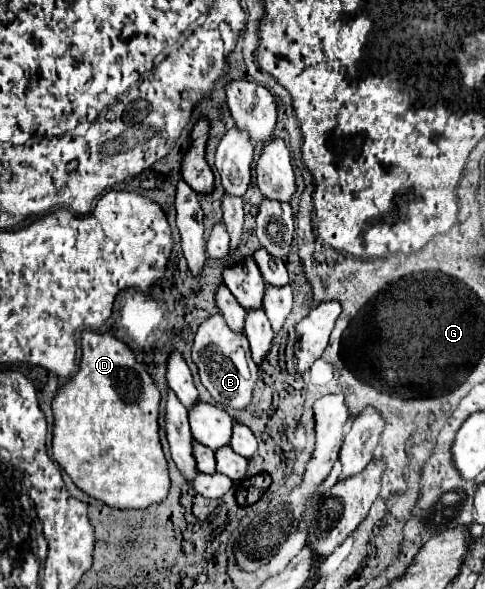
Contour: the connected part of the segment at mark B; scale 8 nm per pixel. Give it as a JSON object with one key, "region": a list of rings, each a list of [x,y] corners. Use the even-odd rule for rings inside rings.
{"region":[[[215,316],[215,318],[203,322],[203,326],[199,326],[199,330],[195,334],[195,344],[193,344],[193,362],[199,368],[201,384],[209,390],[209,394],[213,396],[213,400],[217,404],[221,404],[225,408],[233,408],[233,410],[249,408],[249,404],[253,400],[259,368],[255,366],[253,358],[251,358],[247,338],[243,334],[231,332],[229,326],[225,326],[223,316]],[[237,350],[245,352],[245,362],[233,358],[233,354]]]}

